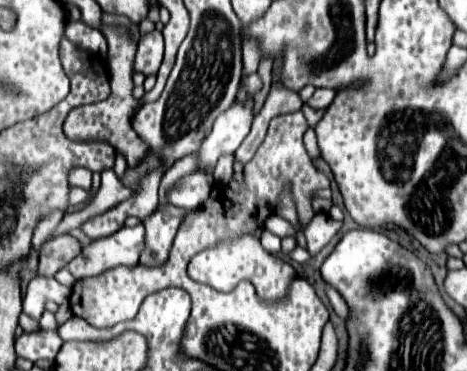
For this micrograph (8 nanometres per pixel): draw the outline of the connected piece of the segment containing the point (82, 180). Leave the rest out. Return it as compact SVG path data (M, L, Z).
M72 169L70 171L70 185L90 189L92 187L92 173L88 169Z

